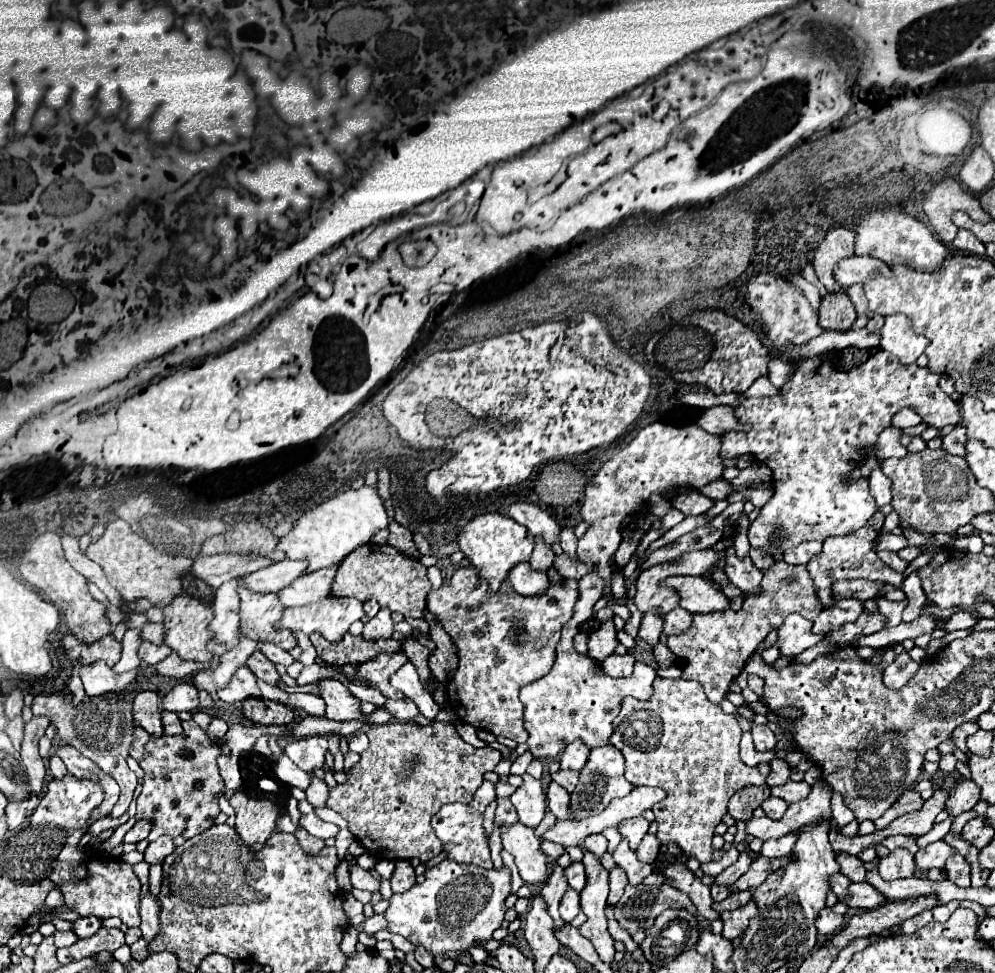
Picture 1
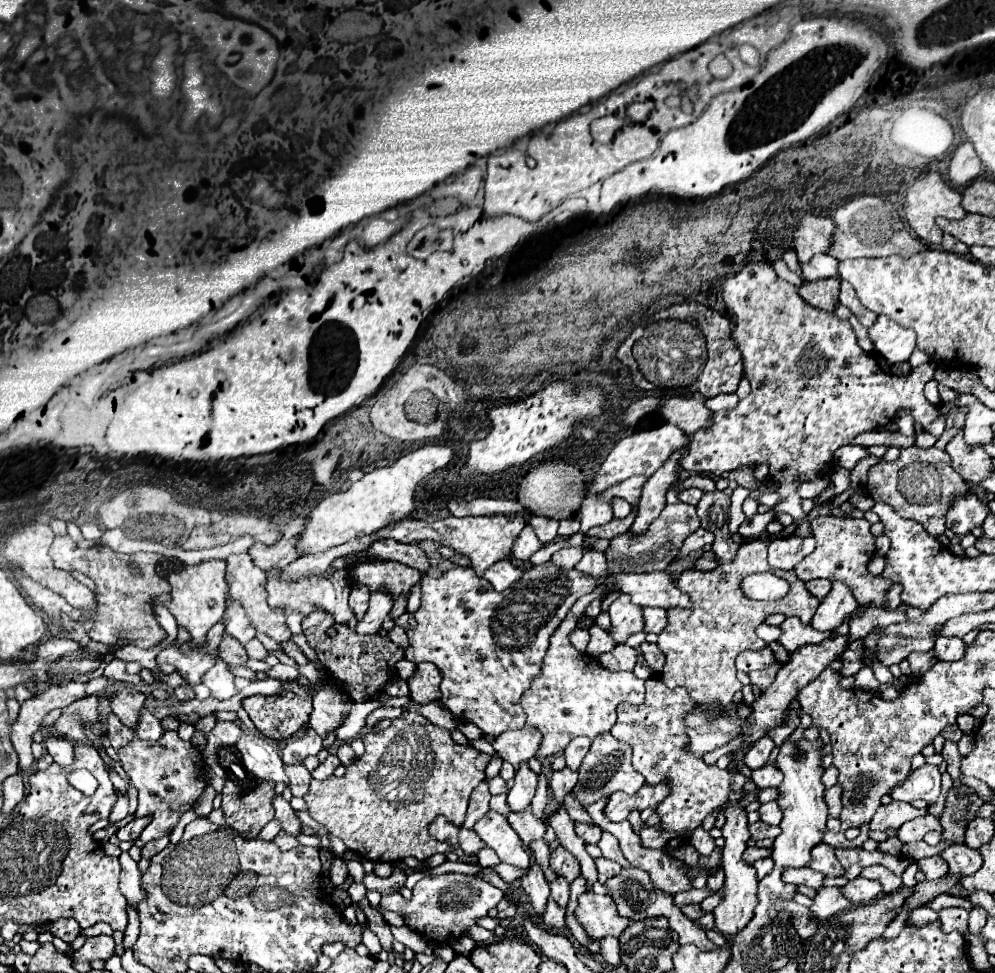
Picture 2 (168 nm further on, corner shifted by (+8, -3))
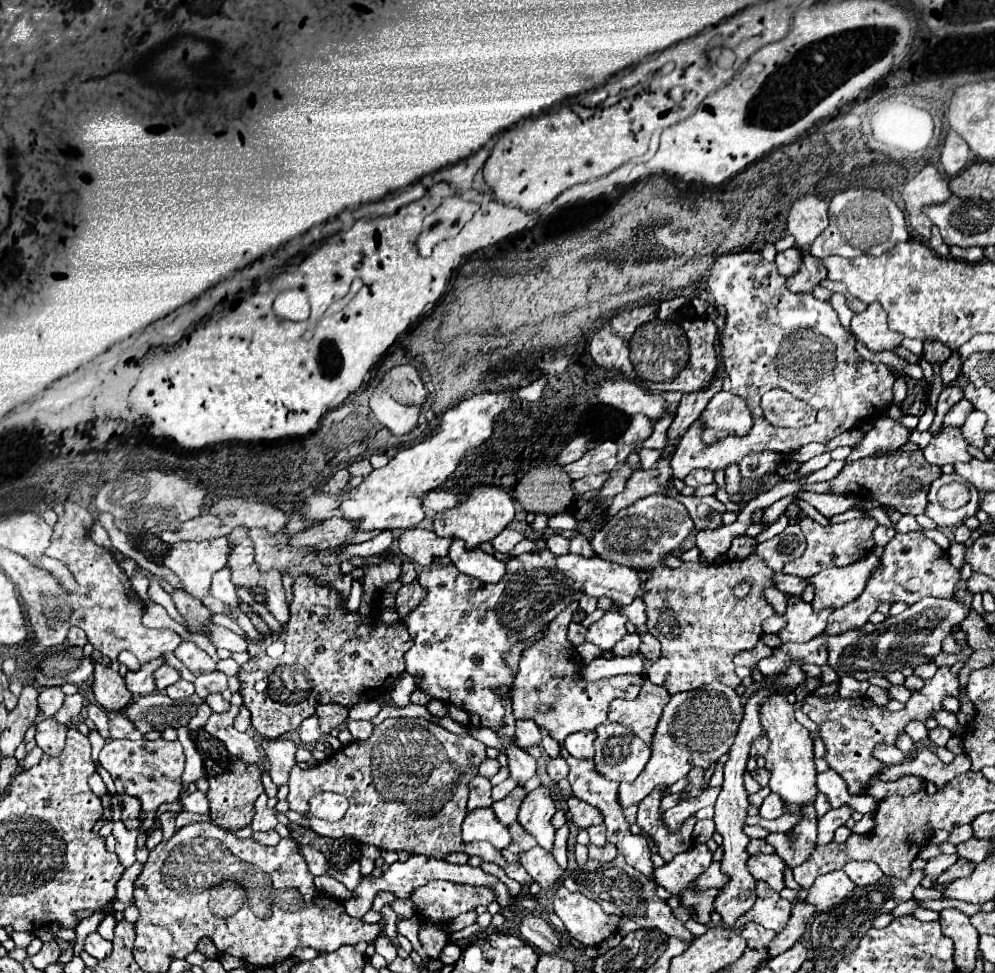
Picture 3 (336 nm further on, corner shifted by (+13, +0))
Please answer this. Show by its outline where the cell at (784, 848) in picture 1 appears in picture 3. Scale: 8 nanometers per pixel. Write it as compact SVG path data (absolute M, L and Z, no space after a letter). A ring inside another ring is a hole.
M763 881L757 885L757 903L735 923L737 929L741 929L747 923L759 923L765 929L781 931L791 917L791 903L785 901L777 891L767 889Z

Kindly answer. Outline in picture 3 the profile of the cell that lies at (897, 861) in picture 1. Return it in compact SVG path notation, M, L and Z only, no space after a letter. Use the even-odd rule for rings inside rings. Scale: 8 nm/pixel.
M849 861L849 865L843 865L843 871L847 873L847 877L857 885L857 887L865 887L875 883L883 873L879 871L879 867L871 861Z

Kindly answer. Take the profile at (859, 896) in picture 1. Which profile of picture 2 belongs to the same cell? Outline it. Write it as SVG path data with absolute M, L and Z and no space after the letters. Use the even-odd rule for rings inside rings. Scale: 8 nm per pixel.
M834 886L834 888L818 890L818 896L814 898L814 906L810 908L810 912L818 920L828 920L836 912L844 912L844 908L852 908L852 902L840 892L838 886Z

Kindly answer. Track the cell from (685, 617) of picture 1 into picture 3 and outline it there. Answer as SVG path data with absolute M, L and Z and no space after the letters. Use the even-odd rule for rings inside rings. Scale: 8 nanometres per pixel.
M635 597L635 601L627 607L621 607L621 613L635 625L641 625L647 621L647 615L645 615L645 605L643 605L643 599L641 597Z

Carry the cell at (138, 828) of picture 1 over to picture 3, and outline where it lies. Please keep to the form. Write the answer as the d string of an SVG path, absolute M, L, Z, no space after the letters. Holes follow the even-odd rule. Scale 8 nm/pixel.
M117 795L117 801L121 803L123 807L123 815L121 815L121 821L127 829L137 829L139 827L139 813L141 813L141 805L139 805L139 799L135 797L123 797L123 795Z

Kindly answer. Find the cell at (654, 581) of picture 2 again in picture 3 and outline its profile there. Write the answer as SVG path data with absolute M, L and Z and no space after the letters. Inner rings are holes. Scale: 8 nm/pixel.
M549 549L537 553L523 553L513 557L507 563L507 573L499 583L483 583L475 577L467 577L455 569L455 565L425 569L419 573L419 583L425 587L425 597L421 603L407 615L405 623L409 633L413 635L413 647L407 651L407 669L409 675L421 677L419 689L429 693L431 697L443 701L445 705L455 705L465 711L473 711L479 715L481 725L489 729L499 729L503 725L503 703L497 695L497 687L503 683L511 683L511 671L505 665L505 653L519 641L533 637L541 631L541 627L549 625L555 615L559 615L569 603L579 601L581 595L607 597L617 603L619 607L629 605L635 597L643 595L643 579L641 573L629 567L621 567L601 557L577 557L573 553L567 555L553 555Z

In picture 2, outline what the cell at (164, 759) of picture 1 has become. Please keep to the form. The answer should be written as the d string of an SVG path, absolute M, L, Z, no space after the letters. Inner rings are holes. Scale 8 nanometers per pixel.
M166 730L164 736L156 742L134 738L130 744L118 750L118 756L124 772L130 776L132 786L138 790L136 816L152 816L152 822L140 836L142 842L168 836L180 822L180 816L194 808L196 800L208 786L206 764L200 750L192 746L192 742L182 740L174 730Z

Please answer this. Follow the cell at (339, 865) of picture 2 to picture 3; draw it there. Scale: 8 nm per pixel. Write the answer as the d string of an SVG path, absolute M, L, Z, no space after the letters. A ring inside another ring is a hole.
M299 847L299 853L305 857L307 861L307 867L313 875L325 875L327 873L327 859L323 857L323 853L319 853L317 849L313 847Z

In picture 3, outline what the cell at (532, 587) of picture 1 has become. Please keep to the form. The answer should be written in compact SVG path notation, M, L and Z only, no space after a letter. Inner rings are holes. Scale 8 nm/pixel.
M453 539L451 547L449 547L449 557L461 573L477 577L481 581L497 583L505 575L503 561L497 561L493 555L487 555L481 549L469 551L469 549L465 549L463 541L459 541L459 539Z

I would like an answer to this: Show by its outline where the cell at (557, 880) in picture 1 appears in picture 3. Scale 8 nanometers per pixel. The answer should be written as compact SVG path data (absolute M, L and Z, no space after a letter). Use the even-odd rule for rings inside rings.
M539 785L535 791L527 793L523 805L519 807L519 823L537 839L537 843L551 851L553 847L553 833L555 827L551 825L551 817L555 815L557 807L551 797L551 791Z

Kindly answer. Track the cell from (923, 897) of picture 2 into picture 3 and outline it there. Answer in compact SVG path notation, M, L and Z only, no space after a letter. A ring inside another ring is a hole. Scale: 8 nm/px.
M959 859L953 867L949 867L943 875L941 875L941 885L945 887L945 885L949 885L951 881L955 881L955 879L961 879L961 877L967 877L967 875L971 875L973 871L975 871L975 863L971 863L971 861L963 861L963 859Z

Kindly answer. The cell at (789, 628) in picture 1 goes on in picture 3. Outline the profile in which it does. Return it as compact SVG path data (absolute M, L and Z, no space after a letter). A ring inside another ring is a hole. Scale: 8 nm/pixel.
M799 601L793 605L787 605L787 625L779 633L781 641L793 641L793 643L805 643L823 633L827 625L827 617L833 609L823 609L819 613L813 611L811 603Z

